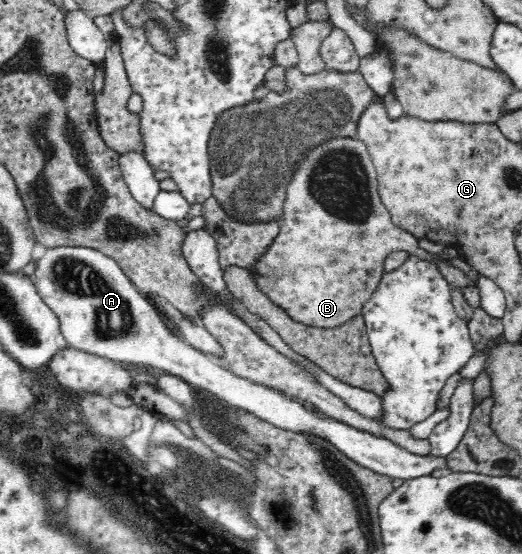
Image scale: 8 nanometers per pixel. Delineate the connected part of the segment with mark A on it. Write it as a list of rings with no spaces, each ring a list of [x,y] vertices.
[[[60,248],[47,249],[45,255],[38,260],[38,268],[34,273],[35,285],[39,290],[39,295],[43,298],[54,314],[59,318],[60,328],[66,342],[71,347],[83,350],[90,354],[106,356],[116,362],[126,364],[144,364],[152,366],[158,370],[164,370],[172,376],[180,376],[198,394],[203,393],[215,400],[224,400],[228,406],[233,406],[239,410],[244,410],[255,416],[258,421],[265,422],[266,425],[273,426],[278,430],[285,430],[289,433],[301,434],[305,437],[319,438],[324,442],[329,442],[345,456],[364,466],[381,476],[402,482],[412,482],[420,478],[434,478],[436,474],[446,474],[448,472],[447,458],[418,458],[405,450],[397,448],[391,442],[360,432],[351,426],[346,426],[341,422],[336,422],[329,416],[316,413],[314,408],[310,408],[306,403],[302,403],[294,397],[290,397],[282,391],[244,380],[229,370],[219,365],[216,358],[212,358],[196,350],[188,344],[180,334],[172,332],[172,325],[166,326],[166,322],[160,316],[158,308],[154,307],[154,301],[144,297],[134,284],[134,281],[123,271],[123,267],[115,259],[101,254],[92,248]]]

